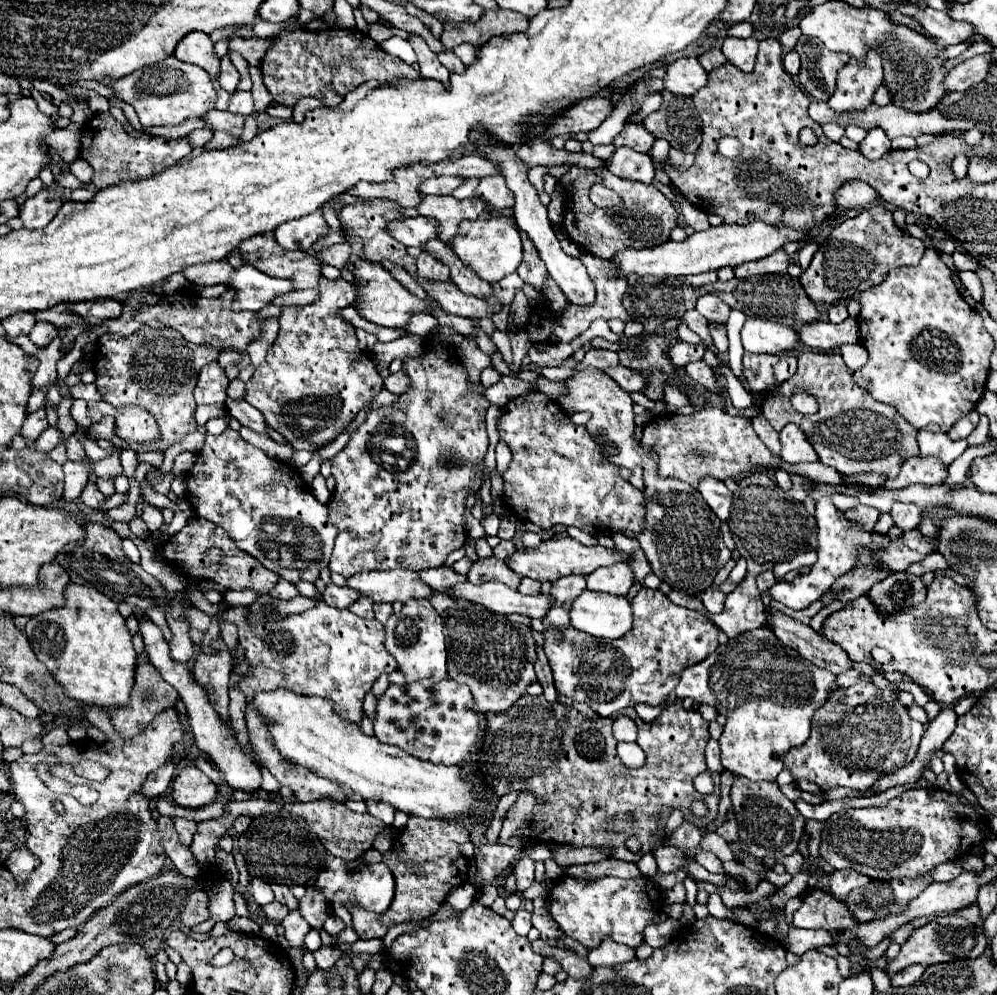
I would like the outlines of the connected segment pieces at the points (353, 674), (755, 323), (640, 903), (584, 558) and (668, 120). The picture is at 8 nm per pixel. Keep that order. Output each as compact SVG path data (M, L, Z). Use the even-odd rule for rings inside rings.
M317 601L315 607L299 615L287 615L273 629L267 629L245 627L245 615L241 611L245 607L227 607L221 615L239 627L239 643L247 651L249 677L237 683L247 703L257 691L285 687L293 693L331 699L343 719L359 723L365 693L381 673L397 669L397 661L385 649L385 627L377 619L363 619L351 611L337 611Z
M747 319L741 329L745 351L751 353L787 353L801 345L799 333L793 327L765 319Z
M571 875L555 881L549 893L549 913L557 921L559 929L583 943L589 951L601 945L603 937L611 937L617 943L637 949L645 943L643 931L653 923L659 911L661 895L655 889L653 881L643 879L619 879L619 877L601 877L601 879L575 879Z
M557 537L557 539L547 539L543 541L537 549L523 549L523 551L517 551L515 555L511 555L505 563L519 575L523 577L531 577L531 579L537 579L537 581L555 581L563 575L589 575L593 573L597 567L603 567L603 565L613 565L613 563L629 563L631 561L631 555L629 553L623 553L619 549L605 549L601 545L593 545L593 547L585 547L581 545L579 541L571 539L571 537Z
M663 89L661 95L661 109L647 115L643 125L653 131L653 135L667 139L671 147L683 149L685 153L695 153L701 143L701 117L697 115L693 99L673 95L667 89Z

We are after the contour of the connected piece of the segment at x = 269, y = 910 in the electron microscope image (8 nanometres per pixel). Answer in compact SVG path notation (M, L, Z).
M273 901L273 903L269 903L269 905L265 905L263 907L263 911L265 911L265 915L269 917L269 919L273 919L273 921L283 921L285 917L287 917L287 907L285 905L281 905L279 901Z

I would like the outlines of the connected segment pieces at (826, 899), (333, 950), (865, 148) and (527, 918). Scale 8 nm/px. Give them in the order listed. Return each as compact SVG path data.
M813 889L803 897L803 905L793 915L793 925L801 929L823 929L823 931L845 931L859 925L847 905L841 905L835 897L825 891Z
M329 945L329 947L317 949L313 955L315 955L315 961L317 961L317 967L319 967L319 969L329 969L329 967L335 965L335 961L337 961L343 953L341 953L335 945Z
M871 129L867 131L867 137L861 141L859 151L867 157L867 159L879 159L881 155L885 155L891 149L891 141L887 139L885 131L881 129Z
M519 909L519 911L515 913L515 919L513 919L511 923L513 923L513 929L515 929L519 935L527 935L529 929L533 927L533 925L531 925L531 913L525 911L525 909Z

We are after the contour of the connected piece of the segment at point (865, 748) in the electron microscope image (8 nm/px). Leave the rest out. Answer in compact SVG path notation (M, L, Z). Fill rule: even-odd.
M859 681L849 689L837 689L829 695L827 703L813 715L807 743L791 749L783 763L795 781L805 779L821 789L849 787L867 791L881 777L909 765L917 755L923 735L925 725L907 715L907 709L895 699L893 691Z

